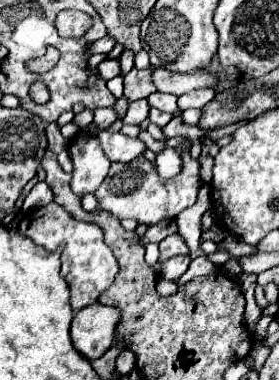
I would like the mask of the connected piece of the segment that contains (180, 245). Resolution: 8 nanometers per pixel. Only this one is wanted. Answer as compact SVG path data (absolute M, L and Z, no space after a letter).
M171 234L171 236L167 236L165 240L161 240L159 250L161 250L159 262L165 262L167 258L177 256L177 254L189 254L189 248L187 248L185 240L183 240L179 234Z

